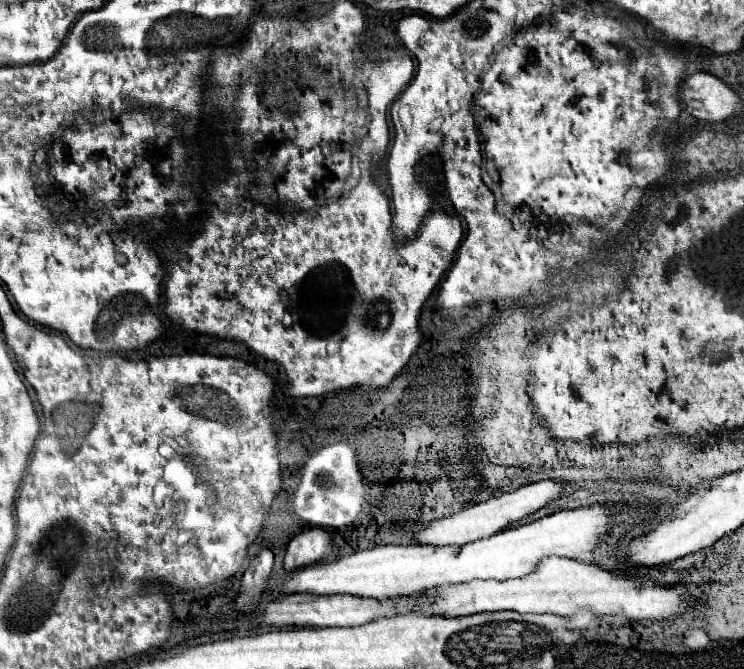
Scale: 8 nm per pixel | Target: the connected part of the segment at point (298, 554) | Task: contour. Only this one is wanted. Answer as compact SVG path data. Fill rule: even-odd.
M311 528L291 538L285 550L283 570L299 570L301 566L311 566L313 562L319 562L327 558L333 552L333 540L331 534L323 528Z

